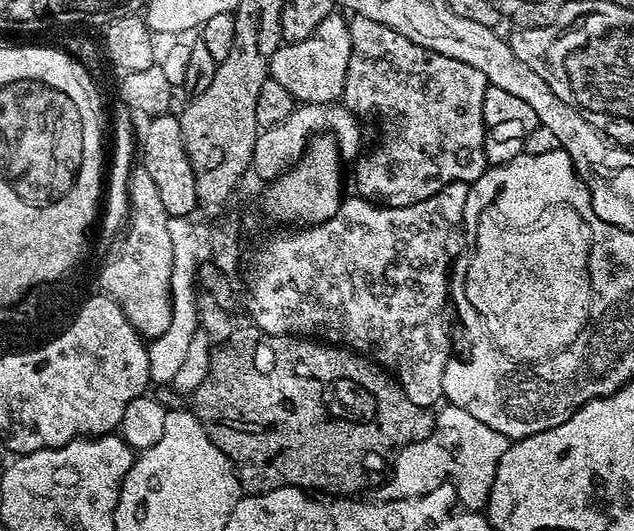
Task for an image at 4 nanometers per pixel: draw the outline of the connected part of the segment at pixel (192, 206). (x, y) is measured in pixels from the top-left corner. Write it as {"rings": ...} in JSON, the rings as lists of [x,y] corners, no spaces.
{"rings":[[[178,115],[152,116],[146,121],[147,129],[141,132],[141,167],[149,170],[149,175],[153,178],[153,183],[157,186],[161,202],[169,215],[190,217],[191,211],[199,208],[197,198],[197,178],[193,178],[193,166],[189,162],[189,154],[185,150],[185,142],[181,134]]]}

